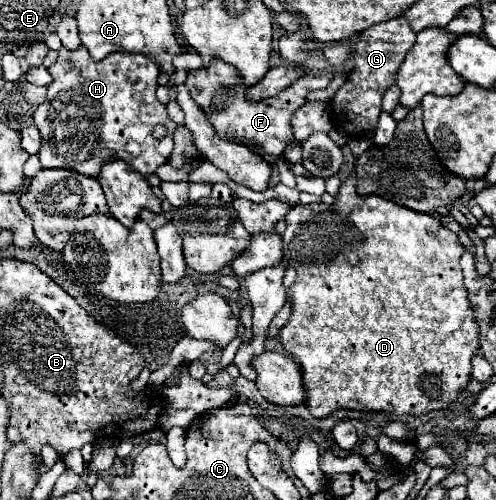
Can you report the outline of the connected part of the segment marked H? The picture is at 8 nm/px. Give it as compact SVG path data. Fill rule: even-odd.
M61 47L59 49L59 59L49 67L49 73L53 77L53 83L47 85L47 99L41 103L33 115L33 121L41 133L41 167L63 167L63 169L73 169L85 175L97 177L101 169L101 161L109 161L109 157L121 157L125 163L129 163L133 169L137 169L143 177L155 173L155 169L163 163L167 163L171 151L173 151L173 129L177 127L169 115L165 105L157 99L155 91L159 87L157 77L159 77L159 67L153 59L147 55L129 55L129 53L113 53L105 57L103 61L95 63L93 57L85 47L79 47L75 51ZM155 125L165 125L167 135L163 139L153 137ZM127 141L137 141L141 145L141 155L133 157L125 151Z

